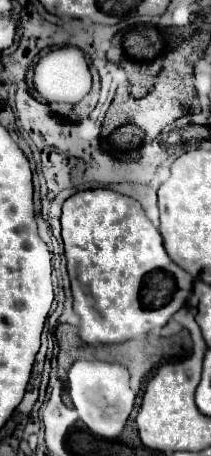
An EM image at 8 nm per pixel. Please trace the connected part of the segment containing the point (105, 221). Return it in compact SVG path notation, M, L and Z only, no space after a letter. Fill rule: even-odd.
M111 189L79 191L63 203L61 227L73 291L73 309L81 317L79 335L85 343L123 343L141 337L155 327L163 327L175 311L185 307L193 287L193 277L169 259L159 229L147 219L139 201Z

